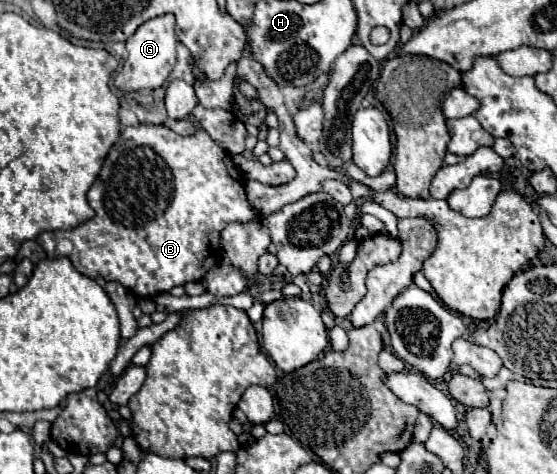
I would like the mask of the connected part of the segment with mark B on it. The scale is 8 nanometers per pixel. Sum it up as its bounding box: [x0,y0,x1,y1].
[37,124,257,298]

